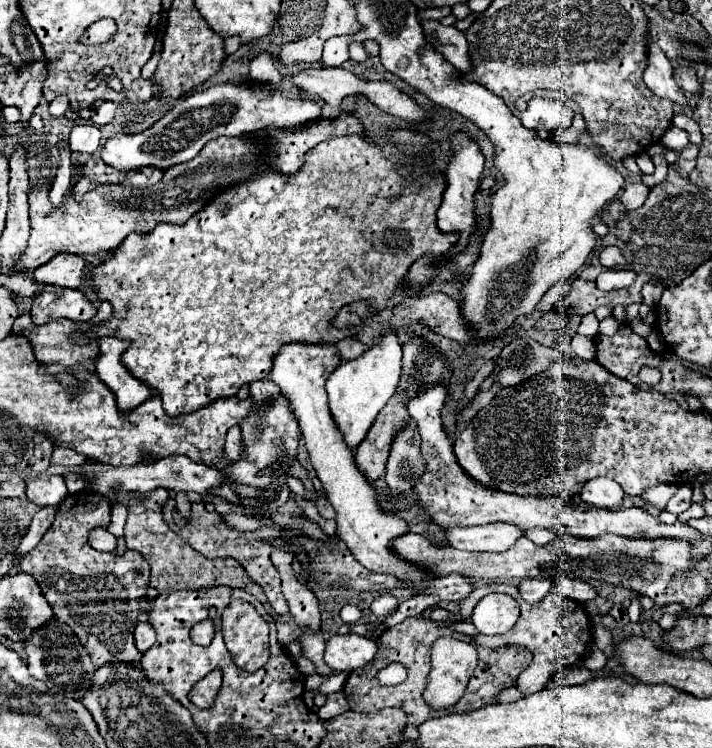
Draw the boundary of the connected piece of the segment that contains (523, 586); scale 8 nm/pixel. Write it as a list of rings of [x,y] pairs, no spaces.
[[[526,578],[518,586],[520,597],[528,603],[538,603],[542,601],[554,587],[554,581],[550,579]]]

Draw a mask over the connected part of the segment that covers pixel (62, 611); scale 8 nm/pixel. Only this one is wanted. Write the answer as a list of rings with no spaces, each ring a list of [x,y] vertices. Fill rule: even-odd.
[[[74,493],[68,495],[68,499],[62,501],[62,507],[58,507],[58,515],[52,523],[52,529],[46,537],[20,561],[20,569],[24,573],[34,575],[34,579],[40,583],[44,597],[48,599],[50,607],[54,609],[54,615],[58,621],[68,623],[84,649],[88,651],[94,665],[102,663],[114,663],[114,661],[128,661],[138,663],[140,651],[134,645],[134,627],[138,623],[138,599],[146,595],[148,587],[148,575],[150,567],[142,559],[142,555],[126,551],[122,557],[116,553],[102,553],[94,551],[88,545],[88,535],[96,527],[108,527],[110,525],[110,503],[106,499],[98,499],[98,495],[82,495]]]

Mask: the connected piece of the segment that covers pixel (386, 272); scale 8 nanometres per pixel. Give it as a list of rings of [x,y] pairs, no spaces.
[[[386,129],[386,137],[392,143],[390,147],[372,143],[360,135],[330,137],[328,141],[322,141],[310,153],[306,153],[304,165],[300,167],[302,171],[298,171],[298,175],[296,173],[282,175],[274,169],[260,171],[258,175],[254,175],[252,179],[246,179],[244,183],[236,183],[236,185],[226,187],[224,191],[218,191],[184,225],[158,223],[154,227],[154,231],[150,231],[150,233],[128,235],[124,239],[124,243],[120,247],[116,247],[116,251],[112,251],[112,255],[100,267],[96,267],[92,271],[100,301],[110,301],[114,307],[112,319],[102,327],[94,327],[94,333],[98,337],[114,335],[114,337],[132,341],[132,345],[122,355],[122,363],[130,369],[130,373],[134,377],[142,379],[144,383],[152,385],[158,391],[158,395],[162,397],[162,403],[164,403],[164,411],[170,417],[196,411],[196,407],[204,407],[206,403],[218,399],[218,397],[232,397],[238,393],[242,383],[250,383],[250,381],[268,377],[270,359],[274,357],[274,351],[278,351],[278,347],[282,343],[288,343],[288,341],[336,343],[336,341],[344,339],[342,331],[334,331],[334,327],[330,327],[330,319],[334,319],[334,315],[338,313],[338,309],[342,305],[348,305],[348,303],[354,303],[360,299],[374,301],[374,303],[370,303],[370,307],[372,307],[372,313],[378,313],[384,307],[398,305],[404,299],[418,295],[418,289],[412,289],[406,283],[410,265],[428,253],[434,255],[436,259],[444,257],[444,253],[458,243],[460,235],[444,233],[436,227],[436,211],[440,207],[440,201],[442,201],[442,195],[446,189],[446,181],[444,181],[442,173],[432,171],[432,165],[428,161],[422,161],[422,151],[430,145],[430,137],[422,131],[412,131],[412,129]]]

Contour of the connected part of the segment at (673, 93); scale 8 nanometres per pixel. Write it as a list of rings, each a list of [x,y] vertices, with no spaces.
[[[650,41],[650,63],[644,71],[644,83],[650,87],[650,91],[654,95],[670,99],[684,113],[692,111],[692,107],[690,107],[688,99],[684,97],[682,89],[672,79],[672,65],[670,65],[668,57],[664,55],[664,51],[654,41]]]

